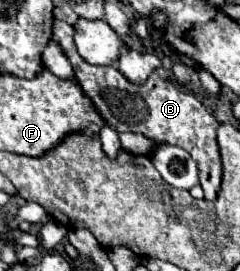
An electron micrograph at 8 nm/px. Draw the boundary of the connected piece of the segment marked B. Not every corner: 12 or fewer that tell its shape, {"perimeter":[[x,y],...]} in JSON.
{"perimeter":[[73,25],[53,41],[117,133],[189,151],[205,199],[221,185],[219,121],[169,71],[135,85],[75,51]]}

